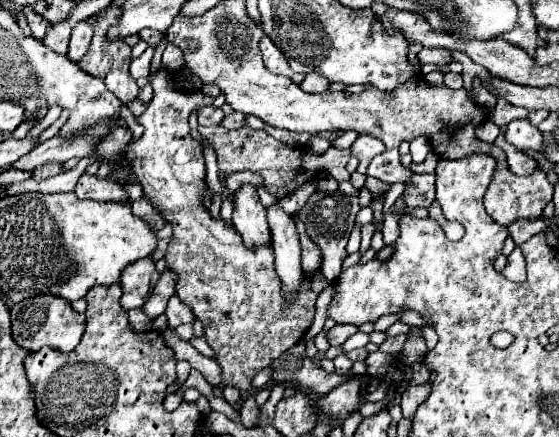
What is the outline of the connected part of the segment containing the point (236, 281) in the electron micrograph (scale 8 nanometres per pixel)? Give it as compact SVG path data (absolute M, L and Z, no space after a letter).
M158 73L152 79L154 97L148 103L148 109L138 117L138 123L144 125L144 135L132 143L128 157L132 157L136 181L142 185L146 199L150 199L152 207L172 225L172 241L164 255L166 267L176 273L176 295L184 305L192 309L192 313L204 323L204 337L208 345L216 353L216 361L222 369L222 383L232 385L242 391L242 395L250 393L252 377L270 365L272 359L280 357L286 349L296 345L302 335L308 331L314 319L314 303L318 293L328 285L322 273L316 277L304 277L304 289L300 289L300 297L284 309L284 297L280 297L280 279L274 271L274 253L272 247L264 249L246 249L240 233L224 223L222 219L212 219L210 213L202 207L202 195L206 187L206 169L202 147L190 135L188 117L198 105L212 105L214 97L204 93L180 93L176 89L168 89L168 73Z

